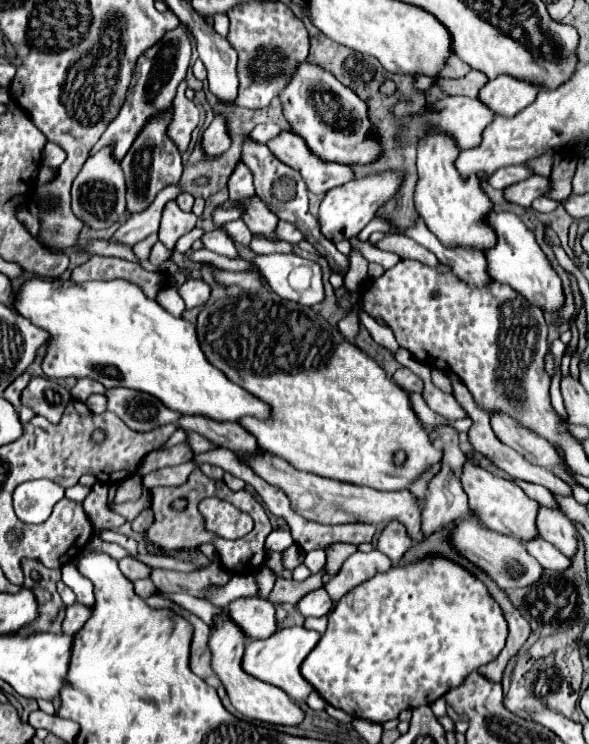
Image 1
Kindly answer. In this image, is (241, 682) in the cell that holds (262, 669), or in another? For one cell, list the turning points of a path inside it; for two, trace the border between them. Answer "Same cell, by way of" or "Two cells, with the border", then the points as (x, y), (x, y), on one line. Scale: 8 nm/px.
Two cells, with the border (244, 649), (241, 663), (244, 672), (255, 676), (258, 680), (262, 680), (262, 682), (267, 682), (272, 684), (272, 686), (282, 689)

